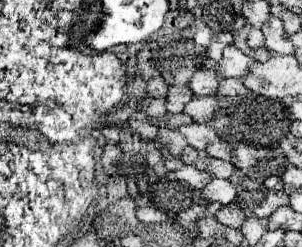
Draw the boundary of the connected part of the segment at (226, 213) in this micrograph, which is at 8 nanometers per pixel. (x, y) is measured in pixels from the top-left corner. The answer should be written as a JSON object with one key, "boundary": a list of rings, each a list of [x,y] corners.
{"boundary":[[[236,202],[224,206],[224,208],[218,212],[218,222],[224,224],[224,226],[230,226],[230,228],[240,228],[246,220],[248,220],[246,210],[244,210],[240,204],[236,204]]]}

